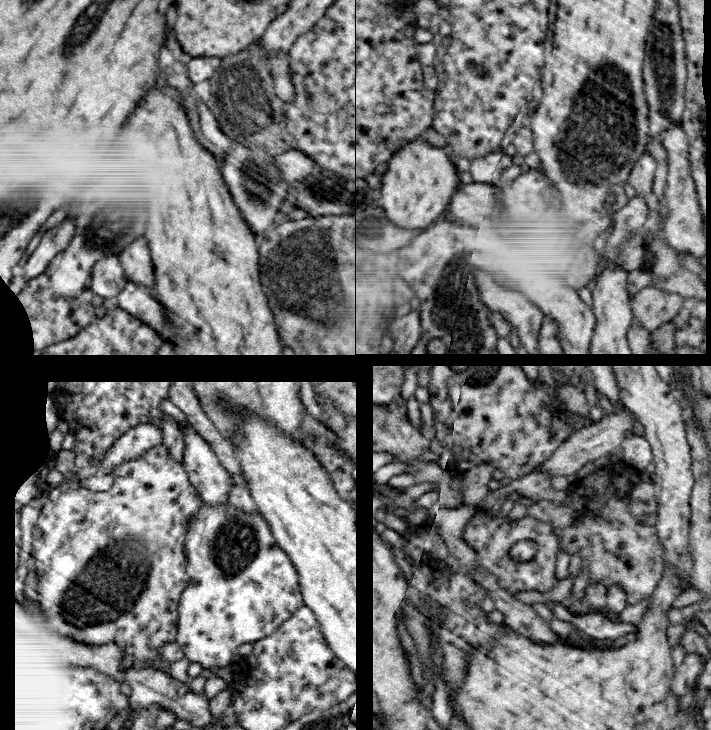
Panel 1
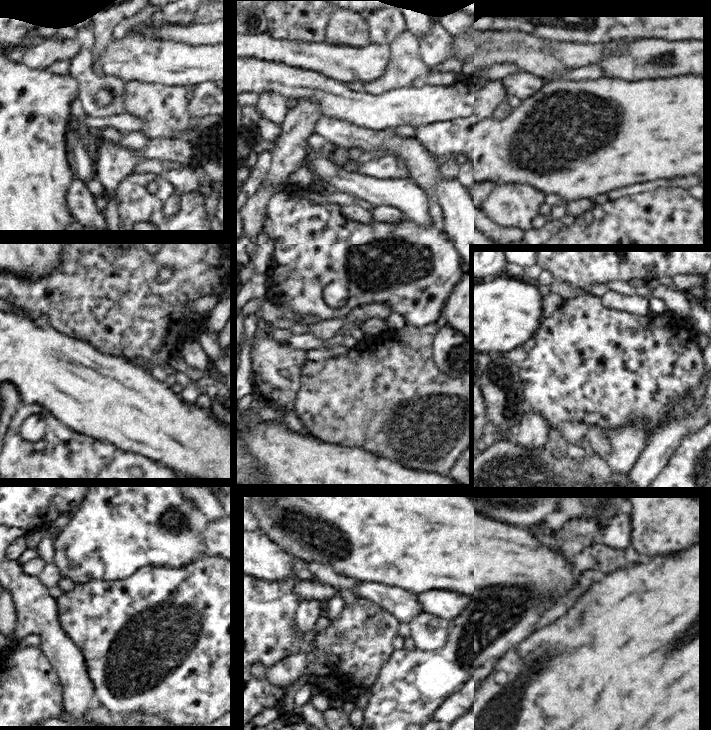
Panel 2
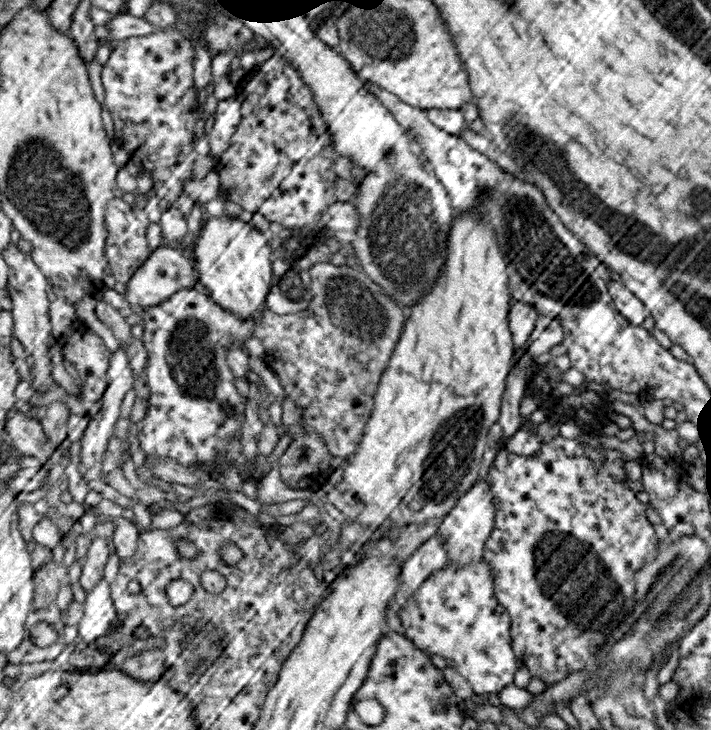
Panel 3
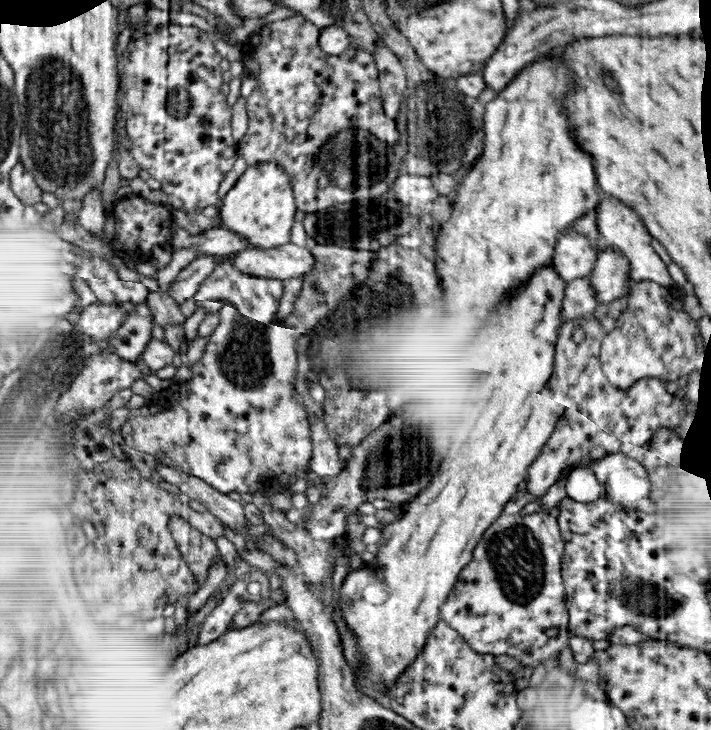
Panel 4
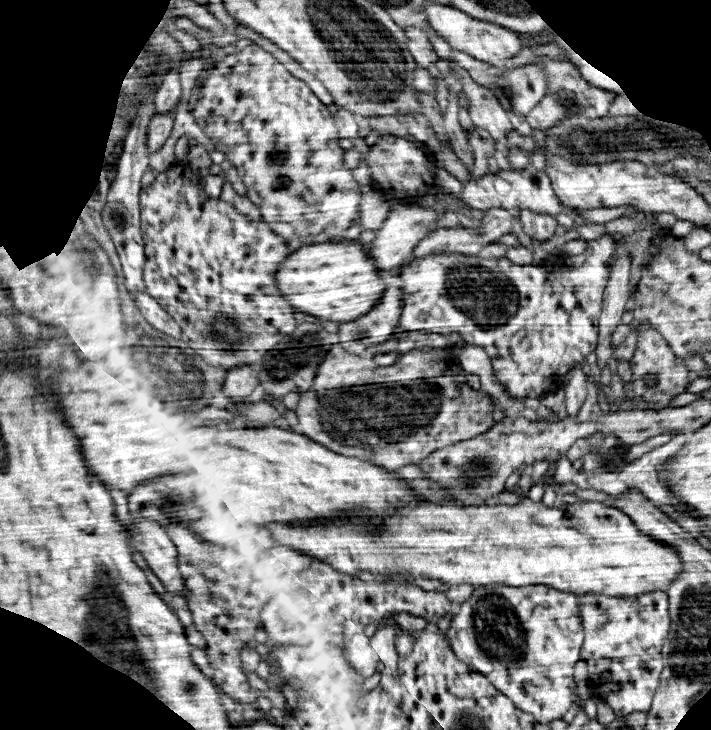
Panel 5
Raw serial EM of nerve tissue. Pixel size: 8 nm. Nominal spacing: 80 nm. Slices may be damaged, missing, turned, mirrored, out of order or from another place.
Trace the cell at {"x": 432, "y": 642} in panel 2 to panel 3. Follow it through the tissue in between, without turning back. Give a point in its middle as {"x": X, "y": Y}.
{"x": 548, "y": 332}

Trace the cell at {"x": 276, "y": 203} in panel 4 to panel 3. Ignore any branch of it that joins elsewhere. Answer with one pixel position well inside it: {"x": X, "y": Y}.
{"x": 234, "y": 261}

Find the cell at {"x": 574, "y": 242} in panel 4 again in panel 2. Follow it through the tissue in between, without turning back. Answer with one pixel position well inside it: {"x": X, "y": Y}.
{"x": 448, "y": 604}

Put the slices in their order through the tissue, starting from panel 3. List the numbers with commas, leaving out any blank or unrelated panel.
3, 2, 1, 5, 4

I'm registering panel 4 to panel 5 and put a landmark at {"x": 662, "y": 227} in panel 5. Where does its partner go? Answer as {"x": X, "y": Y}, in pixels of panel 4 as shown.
{"x": 89, "y": 466}

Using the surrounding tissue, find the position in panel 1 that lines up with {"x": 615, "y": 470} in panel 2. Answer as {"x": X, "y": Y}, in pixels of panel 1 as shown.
{"x": 265, "y": 83}

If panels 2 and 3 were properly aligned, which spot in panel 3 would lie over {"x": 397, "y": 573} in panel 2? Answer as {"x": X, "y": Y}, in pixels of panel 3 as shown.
{"x": 495, "y": 359}

